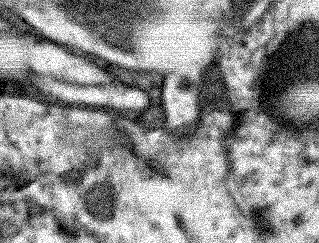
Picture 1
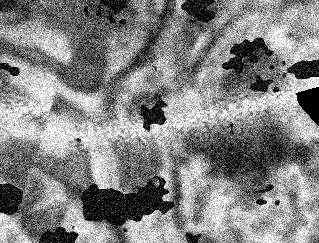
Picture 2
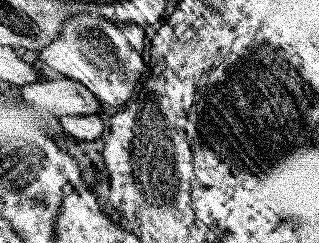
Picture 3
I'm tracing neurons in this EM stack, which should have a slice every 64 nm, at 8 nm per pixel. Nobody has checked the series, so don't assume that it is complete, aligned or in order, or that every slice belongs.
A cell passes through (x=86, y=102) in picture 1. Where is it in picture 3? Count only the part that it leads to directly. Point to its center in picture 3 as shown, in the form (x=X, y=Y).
(x=88, y=128)

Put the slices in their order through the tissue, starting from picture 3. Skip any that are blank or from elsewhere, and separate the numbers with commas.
3, 2, 1

